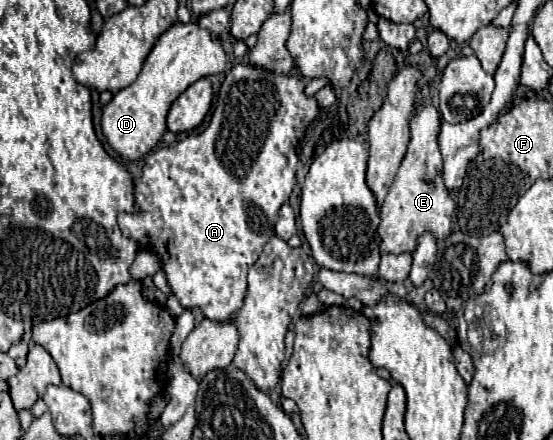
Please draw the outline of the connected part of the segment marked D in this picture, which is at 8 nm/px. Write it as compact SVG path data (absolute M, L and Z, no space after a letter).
M195 22L189 24L173 24L155 44L151 54L147 56L143 70L137 80L119 90L113 100L103 108L101 130L109 146L123 160L139 160L143 158L165 134L165 118L173 100L189 88L199 78L219 74L225 70L225 52L219 40L213 40L205 28Z

